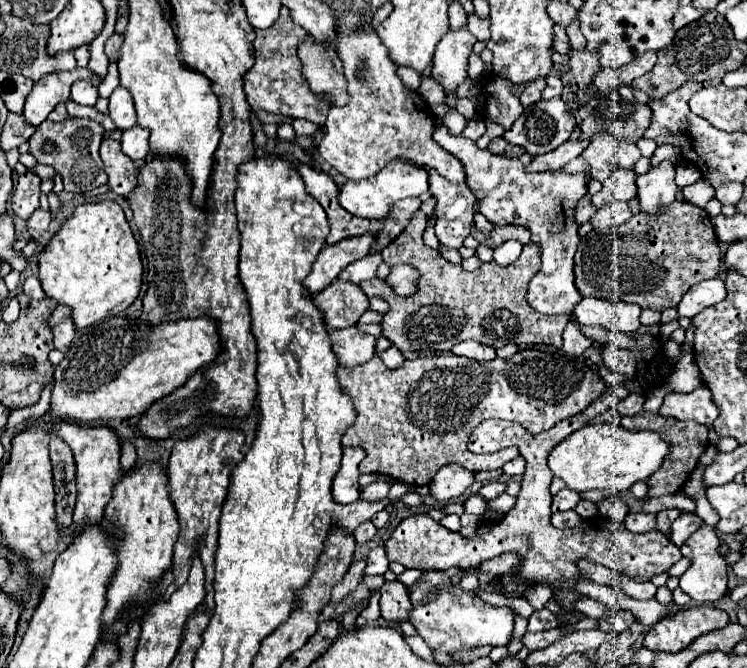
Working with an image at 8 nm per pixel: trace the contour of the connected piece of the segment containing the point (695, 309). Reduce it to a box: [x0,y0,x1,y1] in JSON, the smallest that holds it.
[677,278,725,318]

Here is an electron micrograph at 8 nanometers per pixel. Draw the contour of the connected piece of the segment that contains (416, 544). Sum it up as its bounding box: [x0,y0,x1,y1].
[385,384,681,612]

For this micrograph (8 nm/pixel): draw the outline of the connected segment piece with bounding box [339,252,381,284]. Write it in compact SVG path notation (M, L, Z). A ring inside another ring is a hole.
M379 252L367 254L365 258L351 262L339 274L339 280L347 280L347 282L353 282L353 284L359 284L363 280L371 280L371 278L375 278L375 272L377 272L379 264L381 264L381 254Z

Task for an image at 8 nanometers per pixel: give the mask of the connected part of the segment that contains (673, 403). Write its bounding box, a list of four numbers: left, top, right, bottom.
[661,386,717,424]

